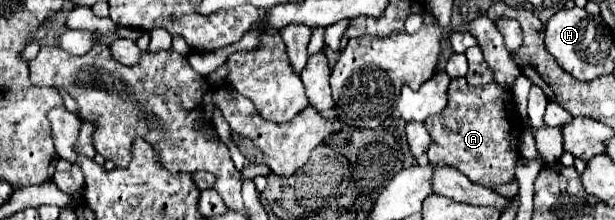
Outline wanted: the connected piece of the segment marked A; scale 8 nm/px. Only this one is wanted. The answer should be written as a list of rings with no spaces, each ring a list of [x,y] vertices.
[[[455,78],[449,84],[447,96],[447,108],[425,120],[425,128],[433,142],[427,150],[429,164],[451,164],[475,184],[487,188],[513,180],[515,164],[519,160],[517,140],[523,134],[523,120],[515,116],[511,92],[505,92],[505,88],[499,88],[495,82],[471,86],[467,84],[467,78]]]

